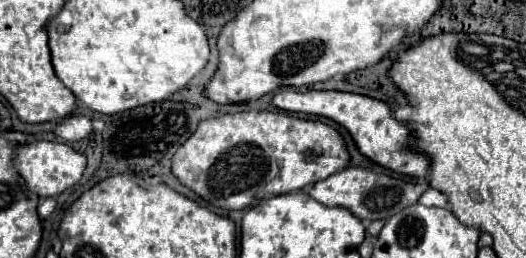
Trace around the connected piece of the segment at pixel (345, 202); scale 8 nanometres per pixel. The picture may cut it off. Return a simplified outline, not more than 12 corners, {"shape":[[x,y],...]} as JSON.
{"shape":[[365,168],[315,182],[309,196],[361,222],[387,220],[427,186]]}

